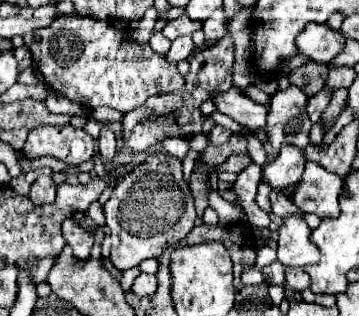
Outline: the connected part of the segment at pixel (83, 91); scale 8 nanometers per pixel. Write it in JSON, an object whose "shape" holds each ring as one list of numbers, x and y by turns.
{"shape":[[59,18,47,28,29,32,23,40,37,70,43,74,45,84,55,94,65,96,83,108,111,106,119,112,131,112,149,96,169,94,185,84,175,64,167,62,163,54,153,52,149,44,139,46,129,42,127,32,115,28,111,22,91,18,65,22]]}

